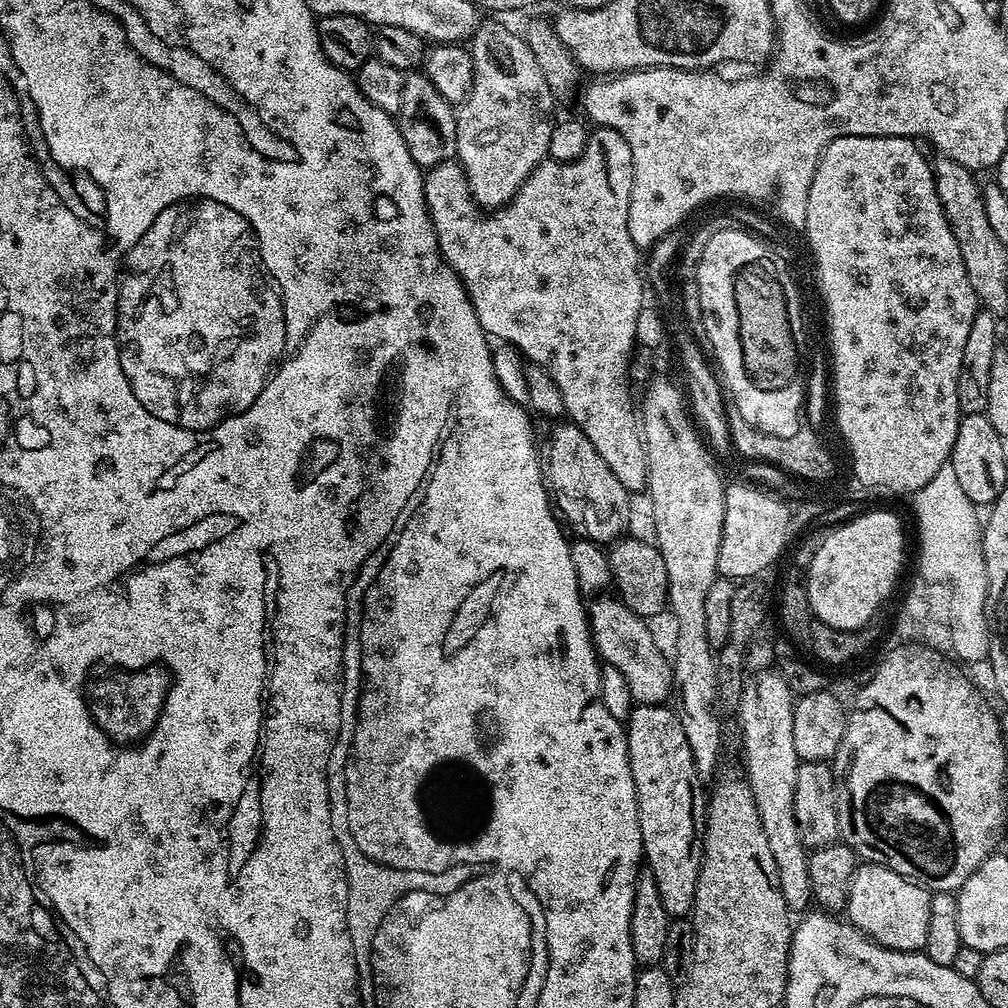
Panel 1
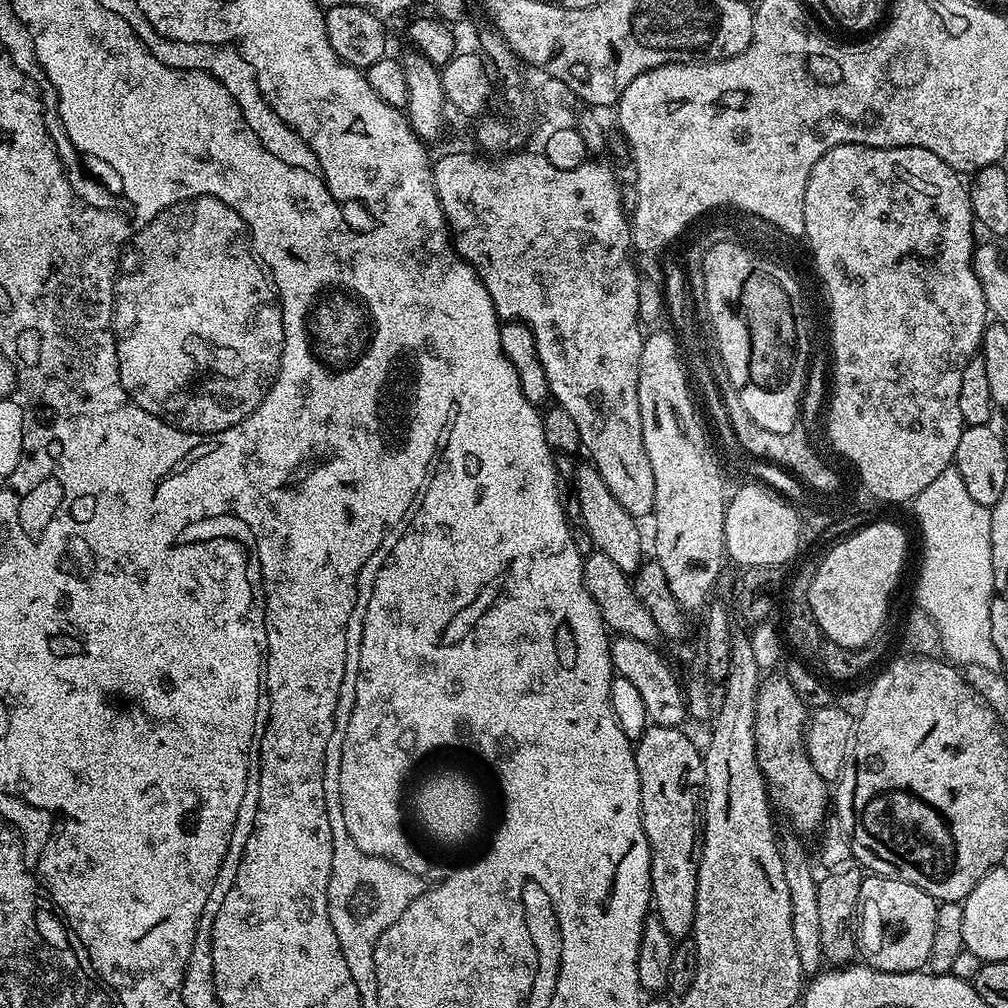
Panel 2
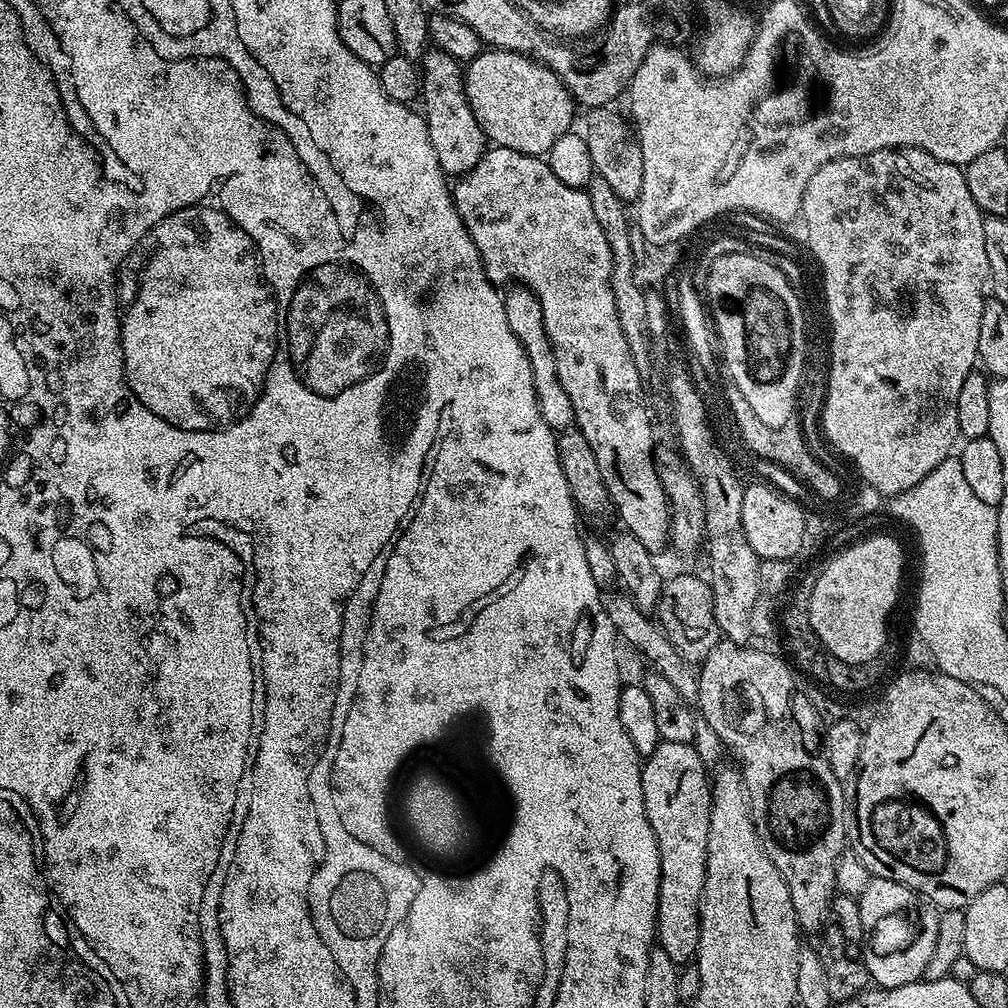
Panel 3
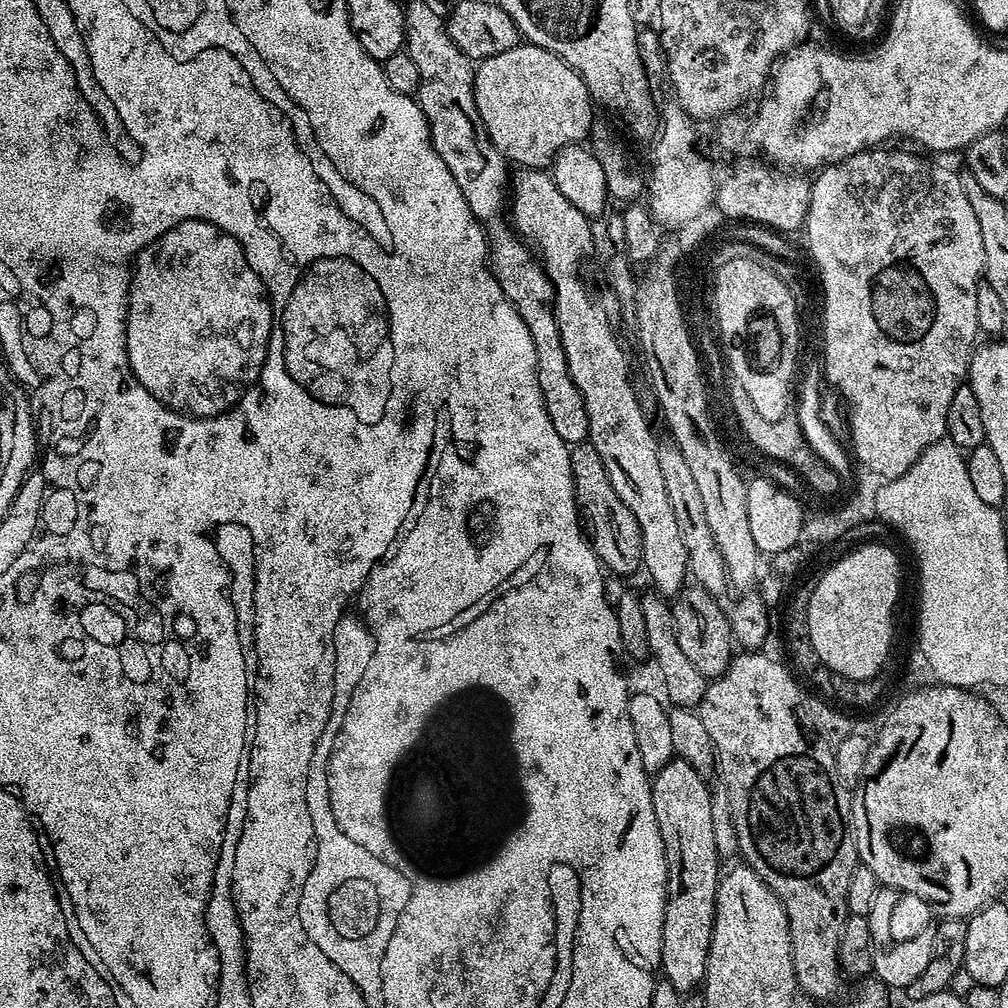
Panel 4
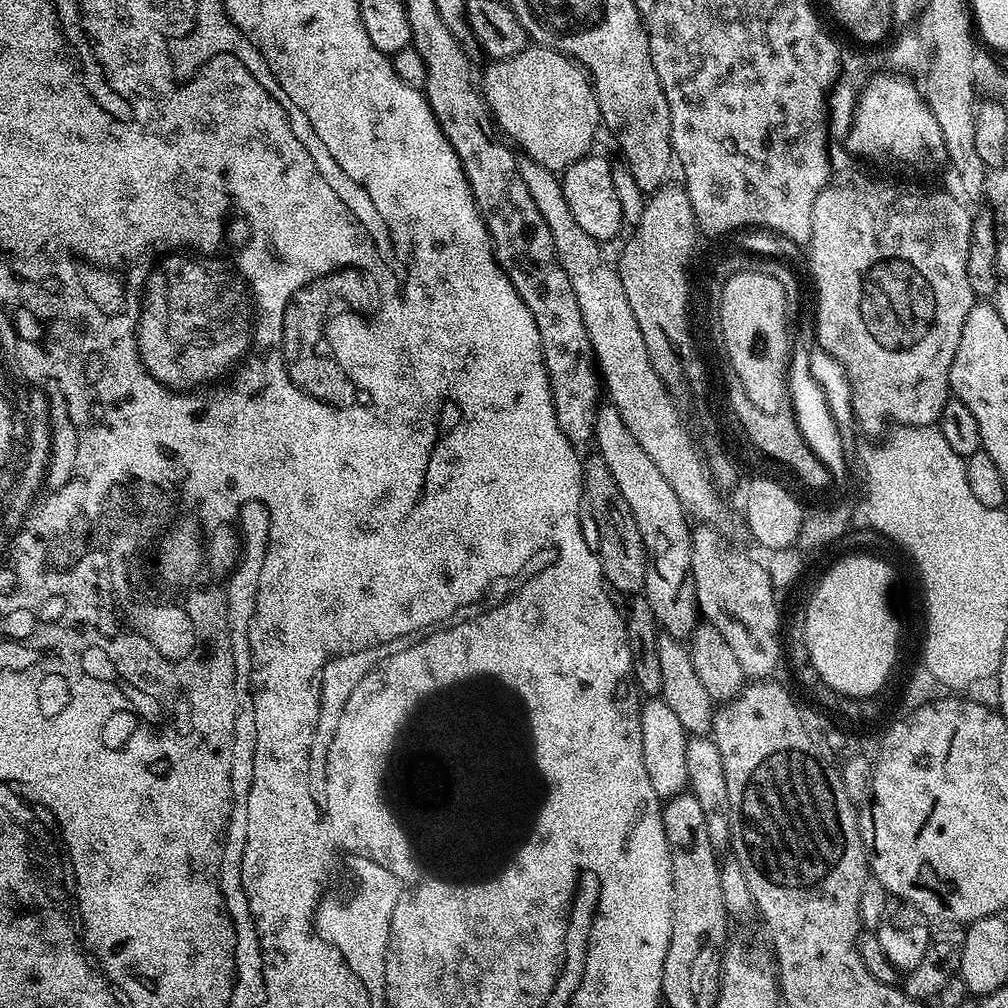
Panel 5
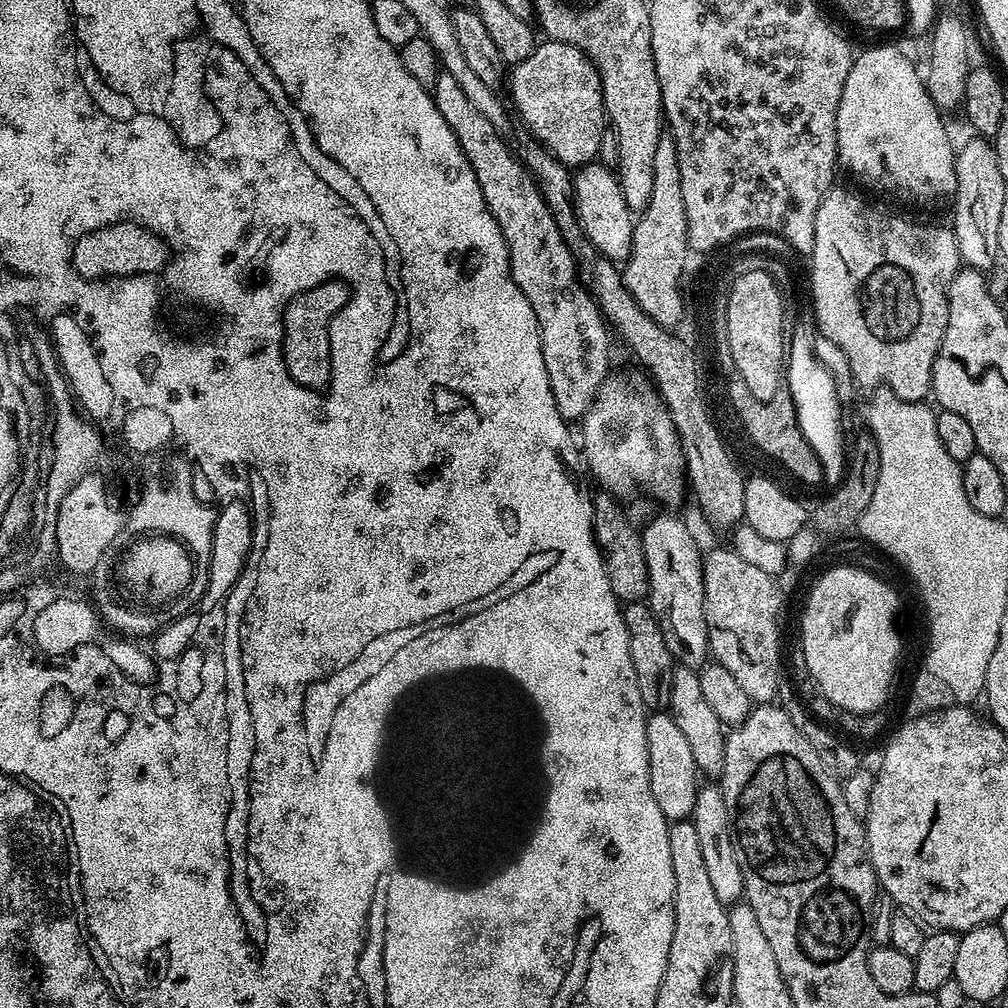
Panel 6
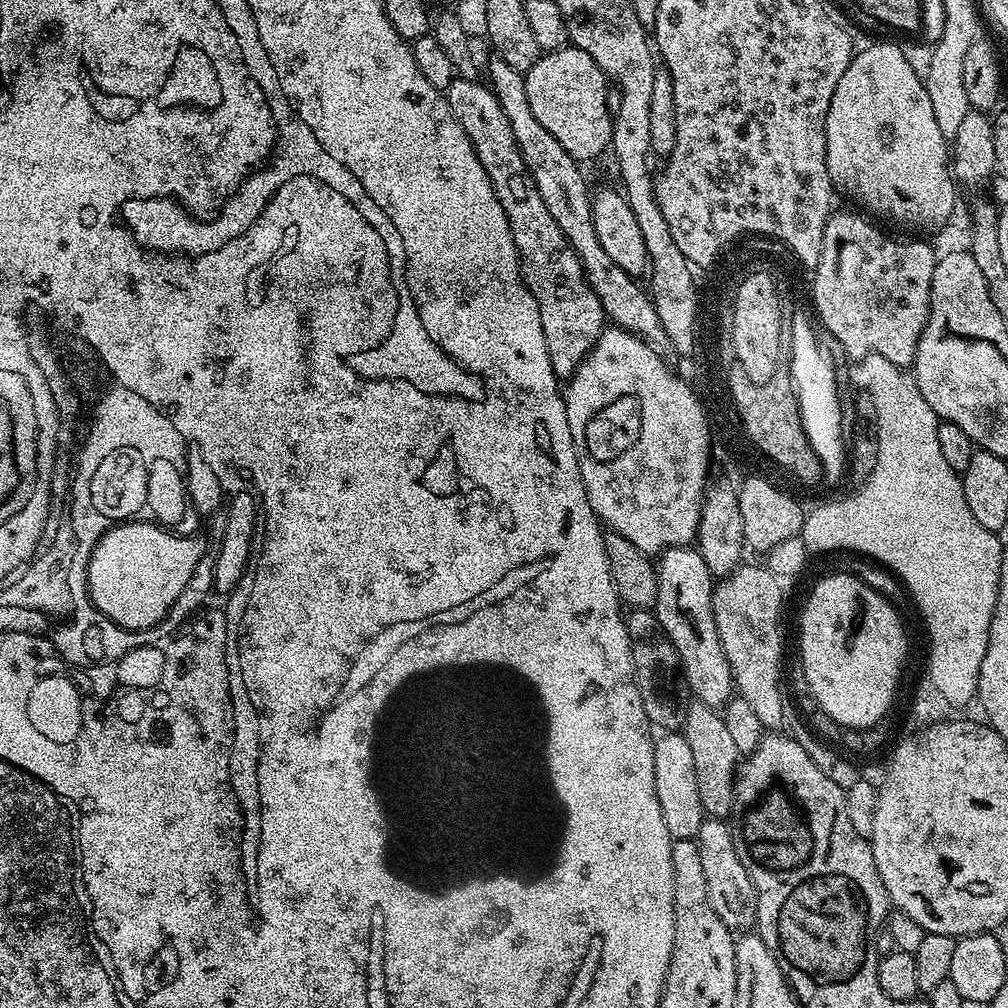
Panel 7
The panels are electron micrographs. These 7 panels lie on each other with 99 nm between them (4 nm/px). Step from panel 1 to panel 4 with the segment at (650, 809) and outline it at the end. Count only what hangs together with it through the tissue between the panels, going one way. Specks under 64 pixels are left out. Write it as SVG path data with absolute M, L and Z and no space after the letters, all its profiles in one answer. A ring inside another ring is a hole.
M674 758L662 770L651 777L654 818L658 818L658 830L662 834L662 846L666 854L668 867L668 901L664 911L662 926L662 950L660 951L660 968L663 979L671 982L682 994L699 989L704 983L706 962L710 950L710 938L714 930L716 913L716 886L722 875L722 858L714 846L714 818L710 818L709 781L690 766L690 762Z

